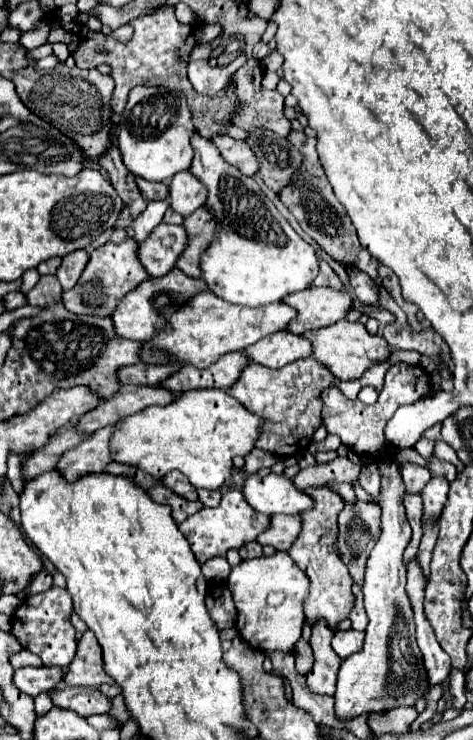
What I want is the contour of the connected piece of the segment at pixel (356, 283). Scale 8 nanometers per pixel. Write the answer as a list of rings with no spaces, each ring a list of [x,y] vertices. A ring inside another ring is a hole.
[[[352,265],[346,267],[346,271],[348,271],[350,285],[352,285],[356,297],[358,297],[362,303],[372,303],[372,305],[376,305],[376,299],[378,299],[378,287],[368,279],[368,275],[362,273],[362,271],[358,273],[356,267],[352,267]]]

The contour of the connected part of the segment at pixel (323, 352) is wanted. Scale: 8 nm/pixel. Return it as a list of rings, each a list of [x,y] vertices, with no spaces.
[[[340,319],[338,323],[322,329],[306,331],[302,337],[312,343],[312,357],[340,381],[358,379],[368,367],[390,357],[390,347],[386,347],[386,341],[380,335],[370,335],[362,323],[352,323],[348,319]]]

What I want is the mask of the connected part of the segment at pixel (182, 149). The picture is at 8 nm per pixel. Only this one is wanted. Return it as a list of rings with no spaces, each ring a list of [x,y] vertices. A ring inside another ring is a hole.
[[[134,87],[118,125],[118,149],[126,169],[148,181],[168,181],[174,173],[186,171],[194,159],[190,139],[196,133],[190,113],[182,91],[170,91],[166,87]]]

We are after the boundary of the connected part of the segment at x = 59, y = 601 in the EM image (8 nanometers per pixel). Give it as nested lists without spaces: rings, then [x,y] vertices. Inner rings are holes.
[[[52,587],[44,593],[30,595],[12,615],[12,635],[22,643],[24,649],[40,655],[44,665],[56,665],[66,669],[76,655],[76,637],[74,637],[76,631],[70,625],[70,613],[72,613],[72,599],[66,589]]]

